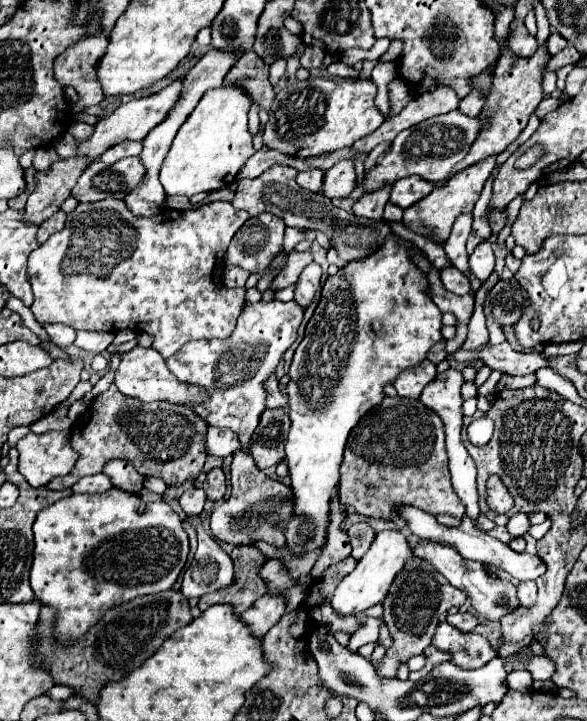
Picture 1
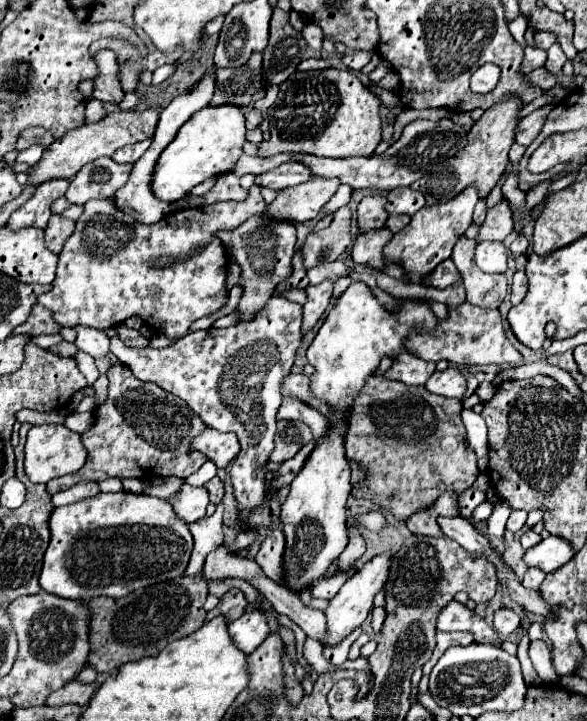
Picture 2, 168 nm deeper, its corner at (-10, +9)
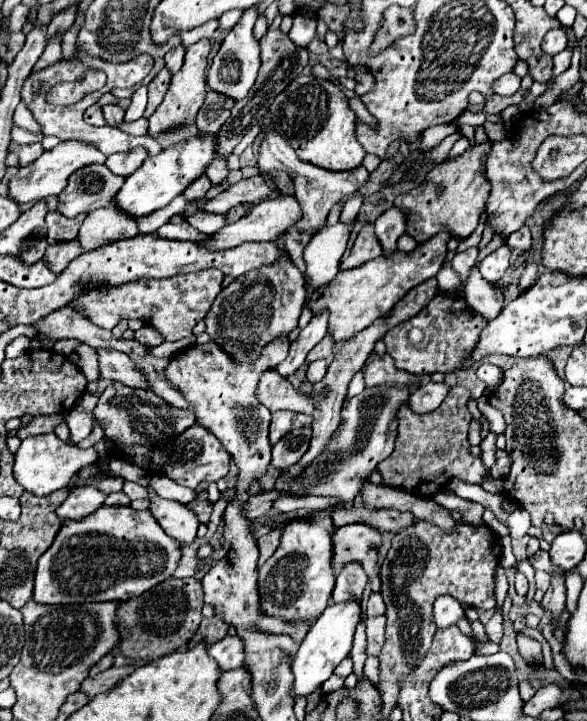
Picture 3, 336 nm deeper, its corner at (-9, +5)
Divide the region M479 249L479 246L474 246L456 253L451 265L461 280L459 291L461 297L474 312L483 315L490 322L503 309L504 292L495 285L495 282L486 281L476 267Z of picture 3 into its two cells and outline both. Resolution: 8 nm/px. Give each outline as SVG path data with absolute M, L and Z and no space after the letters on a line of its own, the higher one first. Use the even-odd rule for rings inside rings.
M479 246L469 247L466 251L456 253L451 261L452 268L457 272L461 280L460 289L463 289L466 283L467 272L470 271L473 265L477 264L479 249Z
M473 265L467 272L467 279L460 294L466 304L483 315L490 322L501 313L504 306L504 292L495 285L495 282L486 281L478 267Z

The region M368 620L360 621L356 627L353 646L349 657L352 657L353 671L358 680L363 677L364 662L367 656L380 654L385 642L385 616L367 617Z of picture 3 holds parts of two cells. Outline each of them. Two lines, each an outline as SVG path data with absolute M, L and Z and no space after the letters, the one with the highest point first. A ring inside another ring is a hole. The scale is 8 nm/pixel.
M385 616L379 617L367 617L368 620L365 622L367 632L367 646L366 654L377 656L385 642L385 626L387 619Z
M361 620L359 625L356 627L353 646L349 654L349 657L352 657L353 671L358 677L358 680L361 680L363 677L364 662L367 658L367 632L365 630L365 622Z

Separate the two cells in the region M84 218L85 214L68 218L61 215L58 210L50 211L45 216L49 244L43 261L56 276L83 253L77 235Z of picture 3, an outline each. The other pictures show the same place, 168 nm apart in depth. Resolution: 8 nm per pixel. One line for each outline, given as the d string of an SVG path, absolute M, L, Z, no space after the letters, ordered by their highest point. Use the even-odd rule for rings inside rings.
M58 210L48 212L45 216L48 243L77 238L84 218L85 214L68 218L61 215Z
M78 238L56 241L48 244L43 261L57 276L81 253L83 249Z

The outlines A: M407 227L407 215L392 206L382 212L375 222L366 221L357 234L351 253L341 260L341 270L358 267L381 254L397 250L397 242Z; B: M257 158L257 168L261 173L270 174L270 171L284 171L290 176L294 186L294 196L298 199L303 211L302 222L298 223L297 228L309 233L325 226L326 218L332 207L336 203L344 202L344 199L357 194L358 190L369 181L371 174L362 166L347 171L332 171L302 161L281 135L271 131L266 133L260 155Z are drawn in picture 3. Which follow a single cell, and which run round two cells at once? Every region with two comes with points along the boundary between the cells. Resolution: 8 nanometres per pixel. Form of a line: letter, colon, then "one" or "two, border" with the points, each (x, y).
A: two, border (373, 222), (373, 231), (379, 240), (383, 253)
B: one

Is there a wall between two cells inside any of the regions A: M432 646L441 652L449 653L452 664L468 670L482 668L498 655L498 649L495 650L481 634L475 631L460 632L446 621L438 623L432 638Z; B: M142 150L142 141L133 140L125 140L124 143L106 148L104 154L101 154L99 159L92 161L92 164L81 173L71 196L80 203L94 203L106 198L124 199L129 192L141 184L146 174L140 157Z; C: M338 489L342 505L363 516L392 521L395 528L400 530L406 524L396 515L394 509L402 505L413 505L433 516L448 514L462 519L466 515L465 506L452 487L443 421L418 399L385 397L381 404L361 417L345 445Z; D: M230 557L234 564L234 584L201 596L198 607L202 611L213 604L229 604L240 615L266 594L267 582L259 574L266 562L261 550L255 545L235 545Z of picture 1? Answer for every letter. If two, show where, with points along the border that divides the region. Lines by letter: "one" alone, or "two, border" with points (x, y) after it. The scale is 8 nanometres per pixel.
A: one
B: two, border (139, 155), (128, 155), (111, 164), (104, 163), (98, 159)
C: one
D: one

